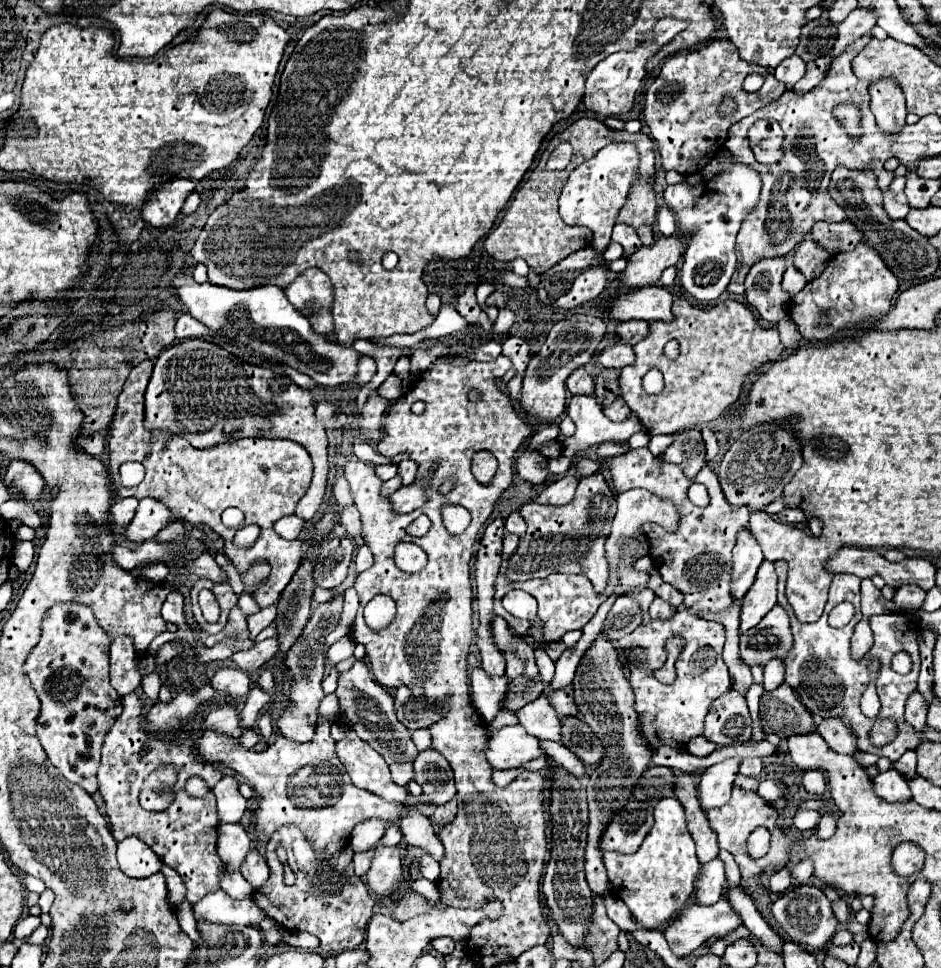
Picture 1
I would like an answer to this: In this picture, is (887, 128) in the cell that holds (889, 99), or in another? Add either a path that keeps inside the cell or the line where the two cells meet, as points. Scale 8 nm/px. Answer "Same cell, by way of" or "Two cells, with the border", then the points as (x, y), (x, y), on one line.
Same cell, by way of (889, 114)

